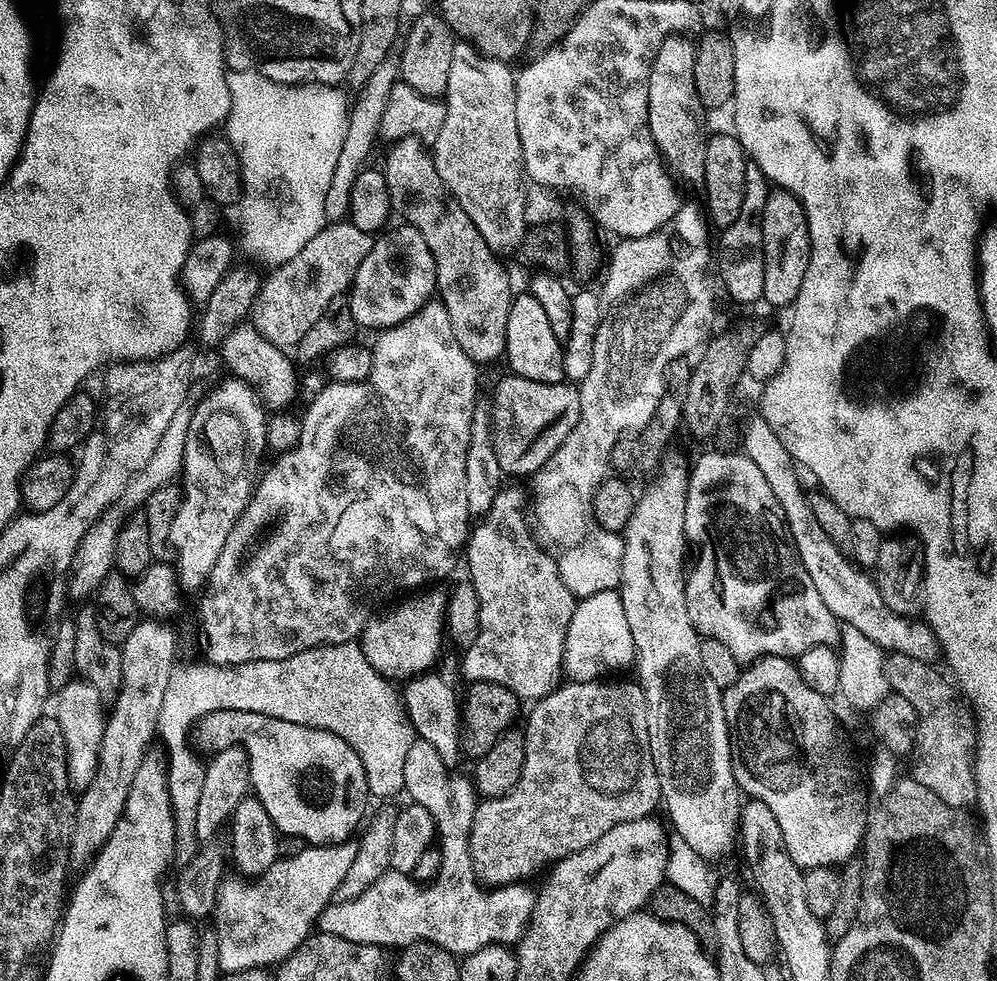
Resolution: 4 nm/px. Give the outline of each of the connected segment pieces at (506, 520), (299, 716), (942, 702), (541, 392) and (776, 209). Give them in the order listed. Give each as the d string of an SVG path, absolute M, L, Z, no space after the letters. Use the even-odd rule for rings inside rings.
M507 488L497 492L480 532L473 531L466 541L467 579L480 603L480 629L475 642L468 645L463 653L464 672L469 681L485 680L487 684L500 684L525 701L535 702L552 691L557 683L556 675L561 675L566 630L578 600L565 586L555 559L538 543L529 521L528 524L524 521L523 494Z
M359 643L321 644L282 660L252 661L248 672L240 672L240 688L224 684L228 666L216 672L220 688L228 688L240 704L240 712L255 712L273 720L309 724L343 737L355 750L368 775L373 797L390 796L403 789L406 754L414 741L414 728L402 707L401 697L389 681L370 666Z
M891 653L889 657L884 662L889 687L897 697L906 699L916 710L914 750L919 758L914 762L913 779L933 790L934 794L938 794L947 805L962 809L975 805L979 801L979 796L974 775L974 754L969 741L967 744L963 736L958 733L958 718L950 698L952 688L949 681L938 676L927 661L914 661L900 653ZM912 668L924 668L924 676L916 676ZM896 676L900 676L900 684L896 684ZM920 680L924 680L924 684L920 684ZM916 692L920 692L920 704L912 700Z
M507 375L497 382L496 393L492 396L492 424L490 423L490 431L494 454L497 455L498 465L504 474L510 474L510 472L533 474L542 465L541 457L531 456L536 439L547 428L554 427L563 416L568 419L568 422L575 421L580 410L580 396L577 389L568 382L551 384L550 382L534 382L534 378L526 378L525 376Z
M779 186L769 191L762 212L762 250L766 262L763 301L773 309L787 309L795 305L796 296L802 290L802 282L806 278L806 270L812 257L812 239L808 233L808 219L800 199Z

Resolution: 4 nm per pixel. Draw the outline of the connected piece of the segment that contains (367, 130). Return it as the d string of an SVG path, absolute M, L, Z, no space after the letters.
M382 66L378 70L374 70L368 83L361 89L362 96L358 108L351 109L346 138L342 144L342 154L338 154L338 166L334 170L334 178L330 178L330 190L326 194L326 221L328 222L340 222L348 216L348 203L356 175L365 167L366 161L364 160L371 154L376 140L378 141L380 118L384 113L385 106L388 105L393 83L393 69L391 72L388 66Z

